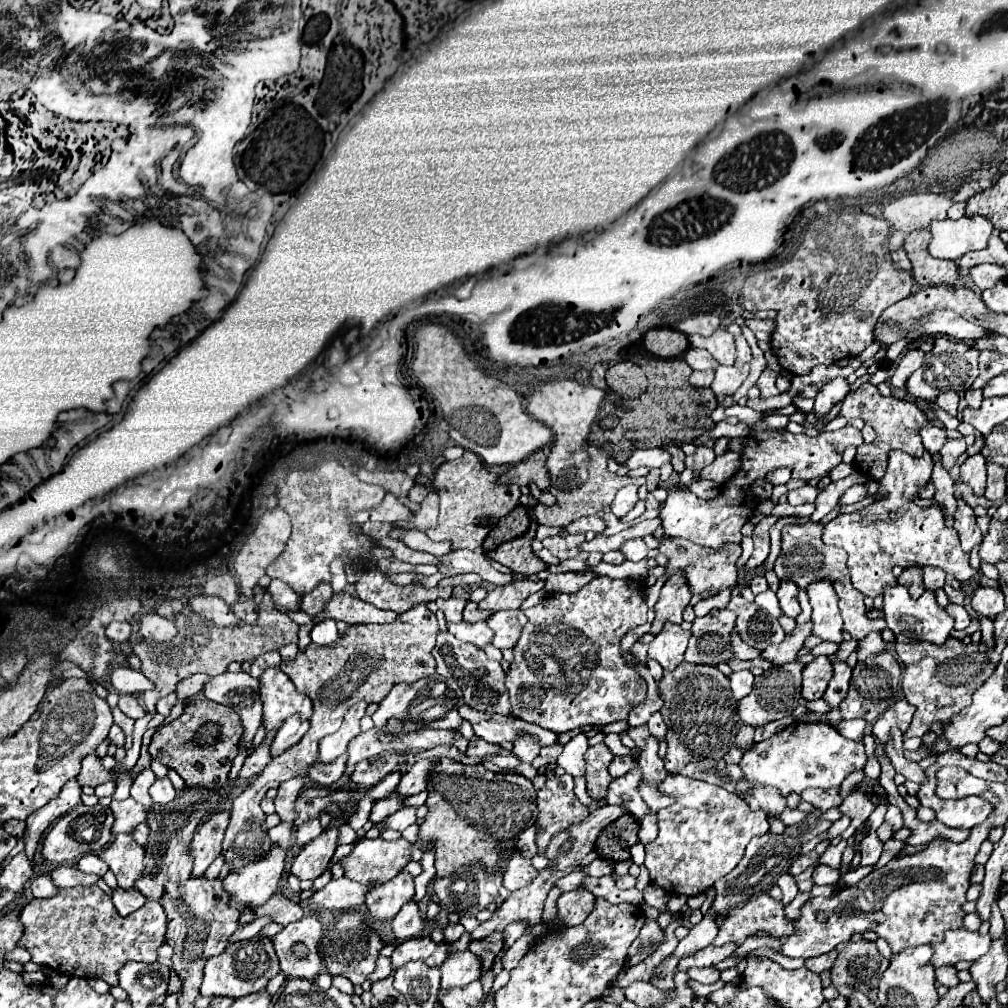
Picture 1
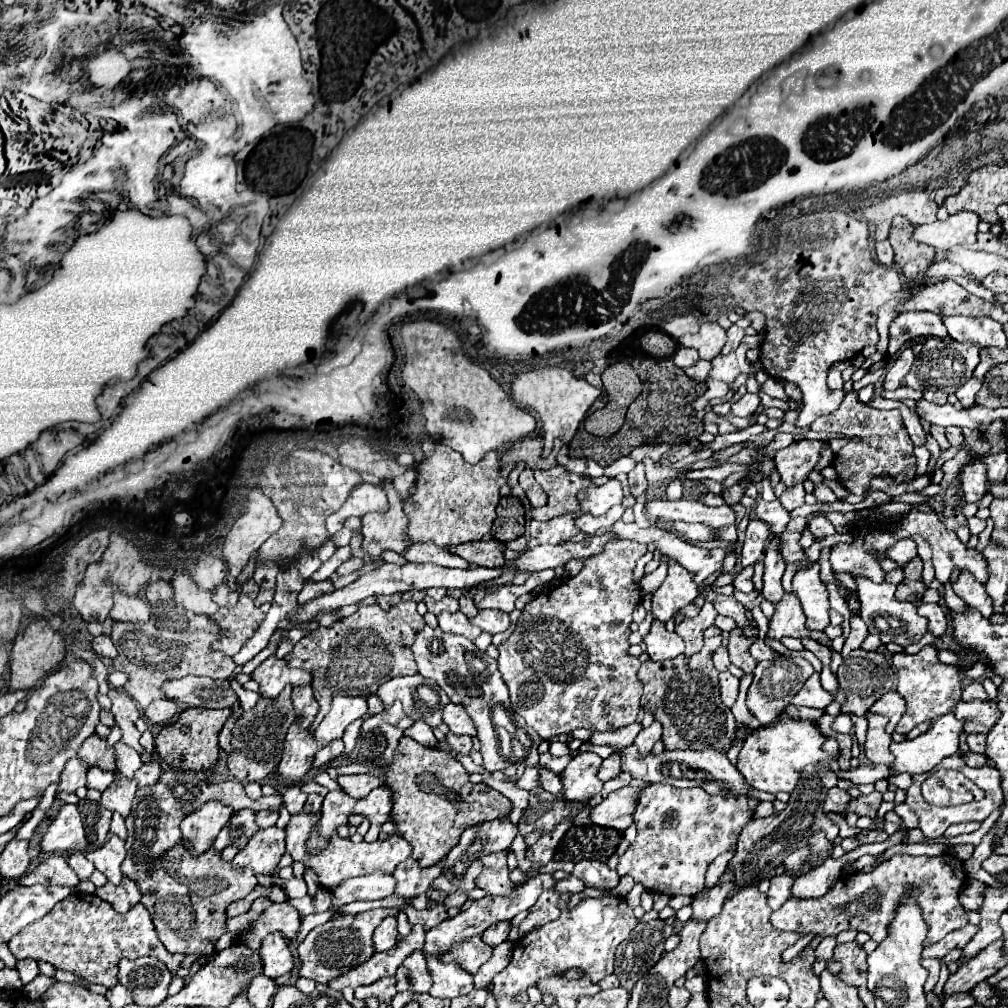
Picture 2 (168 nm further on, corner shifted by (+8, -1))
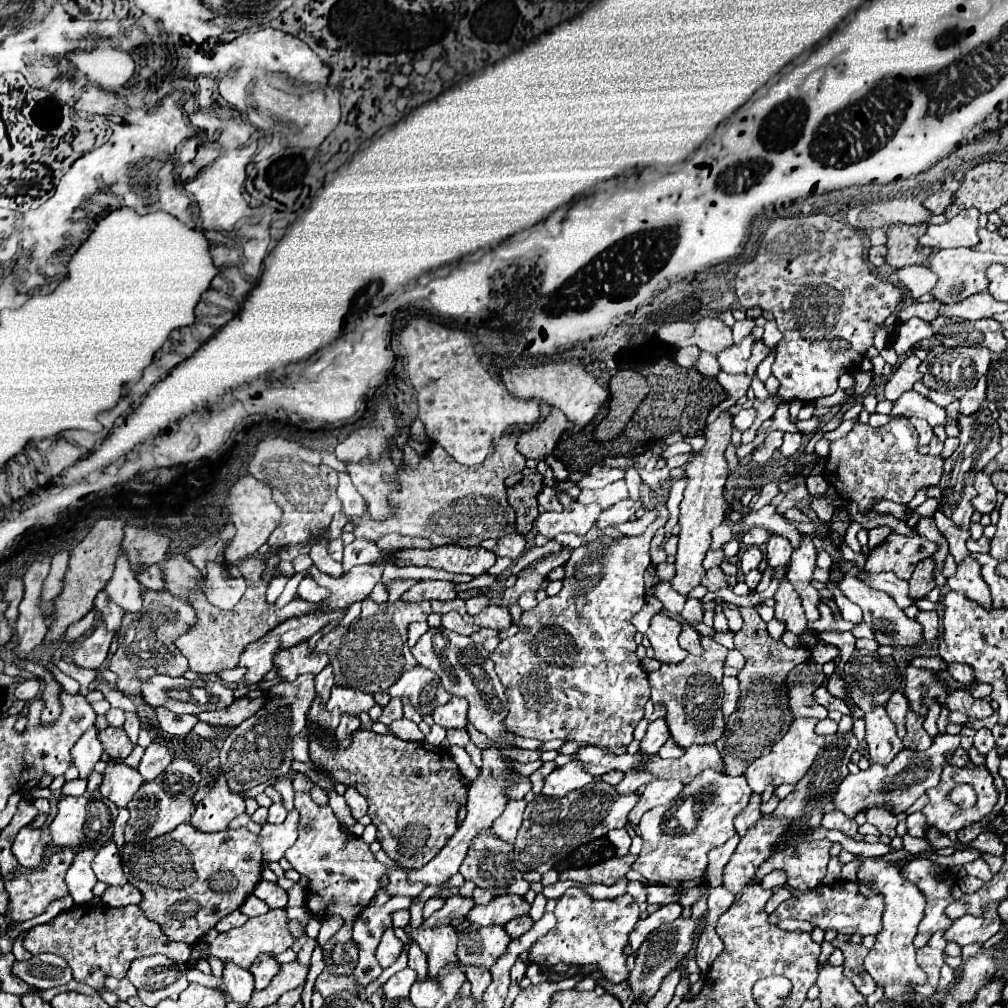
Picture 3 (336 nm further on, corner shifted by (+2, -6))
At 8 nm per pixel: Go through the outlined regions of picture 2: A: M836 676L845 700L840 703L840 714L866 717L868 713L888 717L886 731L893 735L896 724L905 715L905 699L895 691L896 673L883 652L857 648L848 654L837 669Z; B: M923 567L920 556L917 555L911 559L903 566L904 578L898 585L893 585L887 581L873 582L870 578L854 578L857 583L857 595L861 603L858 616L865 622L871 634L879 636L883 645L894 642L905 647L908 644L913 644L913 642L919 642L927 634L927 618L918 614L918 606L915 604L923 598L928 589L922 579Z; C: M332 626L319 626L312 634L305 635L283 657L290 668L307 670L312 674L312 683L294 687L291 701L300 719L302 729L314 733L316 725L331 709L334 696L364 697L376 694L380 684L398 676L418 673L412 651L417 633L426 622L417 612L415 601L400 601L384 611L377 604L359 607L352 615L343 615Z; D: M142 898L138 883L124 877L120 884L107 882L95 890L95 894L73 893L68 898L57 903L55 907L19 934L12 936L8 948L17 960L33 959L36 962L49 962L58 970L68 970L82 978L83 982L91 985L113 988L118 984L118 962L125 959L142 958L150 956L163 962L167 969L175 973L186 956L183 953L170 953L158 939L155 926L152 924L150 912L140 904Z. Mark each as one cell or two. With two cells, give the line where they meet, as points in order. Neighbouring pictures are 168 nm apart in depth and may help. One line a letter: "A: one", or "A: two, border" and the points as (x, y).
A: two, border (894, 690), (887, 691), (868, 710), (869, 712)
B: two, border (896, 585), (893, 594), (900, 600), (914, 603)
C: two, border (310, 684), (318, 709), (309, 728)
D: two, border (95, 894), (105, 899), (121, 913), (124, 913), (135, 903), (139, 903)

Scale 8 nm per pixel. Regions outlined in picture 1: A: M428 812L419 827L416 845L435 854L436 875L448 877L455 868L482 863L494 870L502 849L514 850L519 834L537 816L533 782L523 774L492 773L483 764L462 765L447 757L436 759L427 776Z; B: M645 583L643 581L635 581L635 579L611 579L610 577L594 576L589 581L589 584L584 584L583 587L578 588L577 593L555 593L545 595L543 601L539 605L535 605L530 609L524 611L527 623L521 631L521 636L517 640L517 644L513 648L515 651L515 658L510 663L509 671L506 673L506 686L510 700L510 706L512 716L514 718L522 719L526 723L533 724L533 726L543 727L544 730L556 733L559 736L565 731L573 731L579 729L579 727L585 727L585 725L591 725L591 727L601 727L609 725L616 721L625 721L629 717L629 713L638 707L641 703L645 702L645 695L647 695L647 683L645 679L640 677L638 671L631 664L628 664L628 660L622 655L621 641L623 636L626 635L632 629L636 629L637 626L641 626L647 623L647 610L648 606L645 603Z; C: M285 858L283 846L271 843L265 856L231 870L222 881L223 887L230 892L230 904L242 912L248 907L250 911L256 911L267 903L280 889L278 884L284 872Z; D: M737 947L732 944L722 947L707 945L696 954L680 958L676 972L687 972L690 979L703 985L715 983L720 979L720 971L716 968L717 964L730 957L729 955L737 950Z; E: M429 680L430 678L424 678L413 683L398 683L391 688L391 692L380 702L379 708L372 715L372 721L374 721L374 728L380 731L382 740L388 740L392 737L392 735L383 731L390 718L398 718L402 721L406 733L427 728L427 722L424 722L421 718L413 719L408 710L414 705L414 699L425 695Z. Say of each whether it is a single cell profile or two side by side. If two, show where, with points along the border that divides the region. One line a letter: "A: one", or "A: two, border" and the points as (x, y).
A: one
B: one
C: one
D: two, border (715, 967), (692, 966), (685, 971)
E: one

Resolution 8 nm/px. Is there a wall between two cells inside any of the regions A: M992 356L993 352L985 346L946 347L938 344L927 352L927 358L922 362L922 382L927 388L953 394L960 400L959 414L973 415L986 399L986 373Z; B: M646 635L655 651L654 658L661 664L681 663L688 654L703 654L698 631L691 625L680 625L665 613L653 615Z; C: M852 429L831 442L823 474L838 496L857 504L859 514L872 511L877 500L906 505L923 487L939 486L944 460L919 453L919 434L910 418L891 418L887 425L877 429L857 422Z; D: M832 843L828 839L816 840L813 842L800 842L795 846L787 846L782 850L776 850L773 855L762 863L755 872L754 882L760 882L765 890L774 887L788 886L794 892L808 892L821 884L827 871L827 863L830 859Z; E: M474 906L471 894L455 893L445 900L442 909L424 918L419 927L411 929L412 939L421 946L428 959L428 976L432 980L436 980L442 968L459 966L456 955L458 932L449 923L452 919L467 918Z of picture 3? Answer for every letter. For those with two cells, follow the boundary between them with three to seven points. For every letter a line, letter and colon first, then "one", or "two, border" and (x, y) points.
A: two, border (985, 376), (983, 375), (960, 399)
B: two, border (682, 625), (678, 632), (677, 642), (688, 653)
C: one
D: two, border (759, 881), (771, 870), (780, 869), (785, 875), (785, 882), (787, 884)
E: two, border (422, 924), (425, 926), (449, 925)

